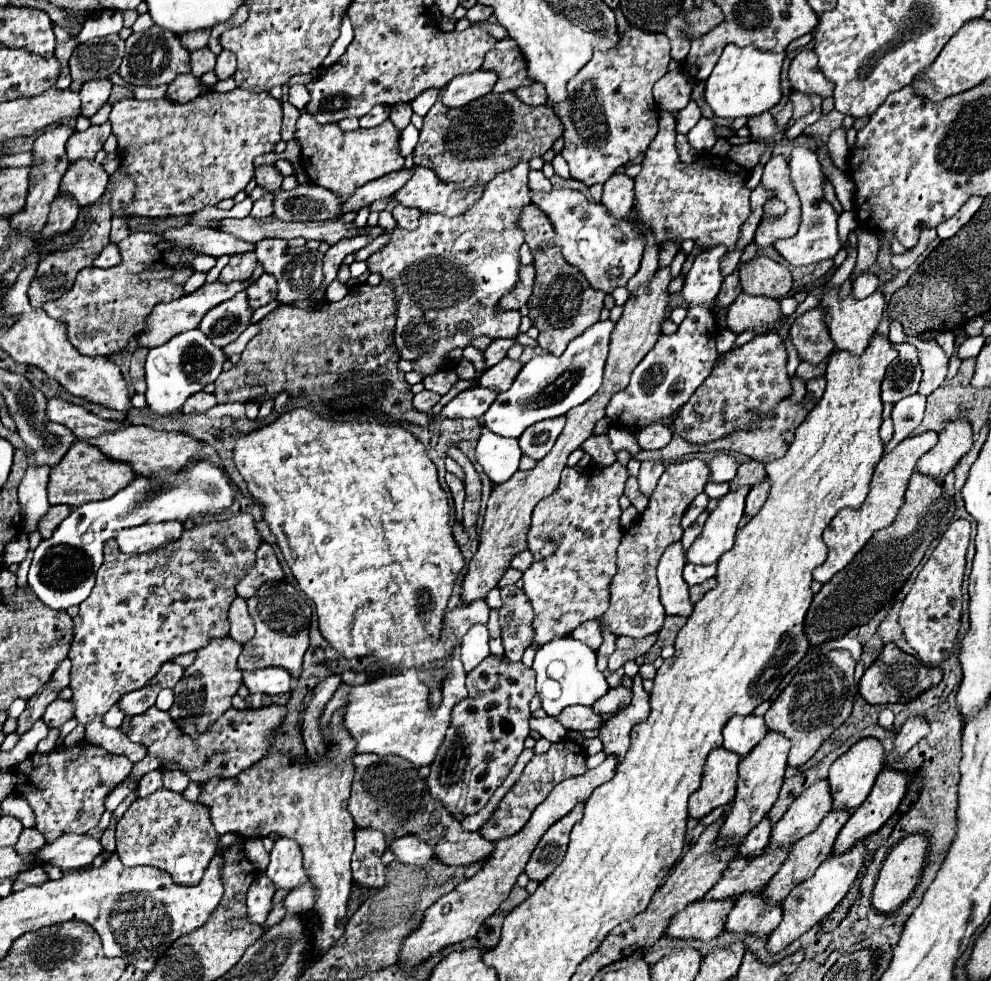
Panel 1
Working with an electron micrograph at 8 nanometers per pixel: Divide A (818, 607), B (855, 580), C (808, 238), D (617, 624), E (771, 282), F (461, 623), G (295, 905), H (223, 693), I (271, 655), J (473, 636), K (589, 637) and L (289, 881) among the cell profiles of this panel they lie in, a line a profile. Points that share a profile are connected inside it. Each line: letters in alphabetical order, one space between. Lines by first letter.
A B
C
D
E
F
G
H
I
J
K
L

